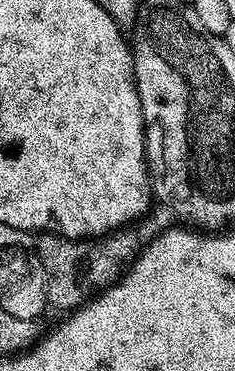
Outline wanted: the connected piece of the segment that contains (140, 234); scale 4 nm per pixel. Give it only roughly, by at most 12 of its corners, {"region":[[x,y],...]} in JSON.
{"region":[[138,221],[91,239],[42,234],[48,306],[68,313],[141,254]]}

